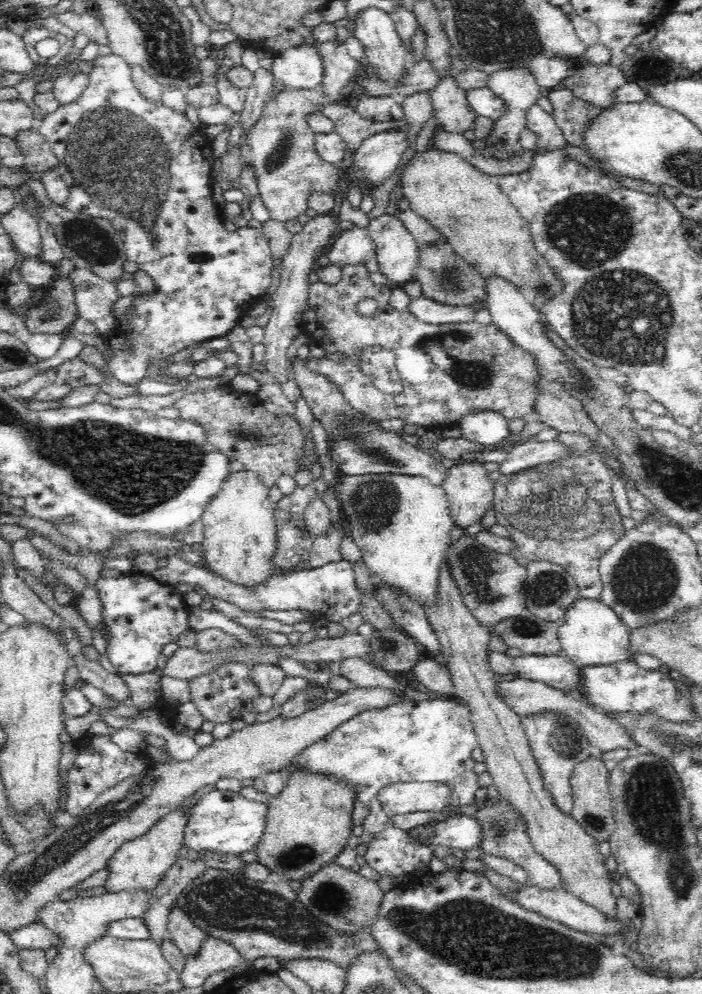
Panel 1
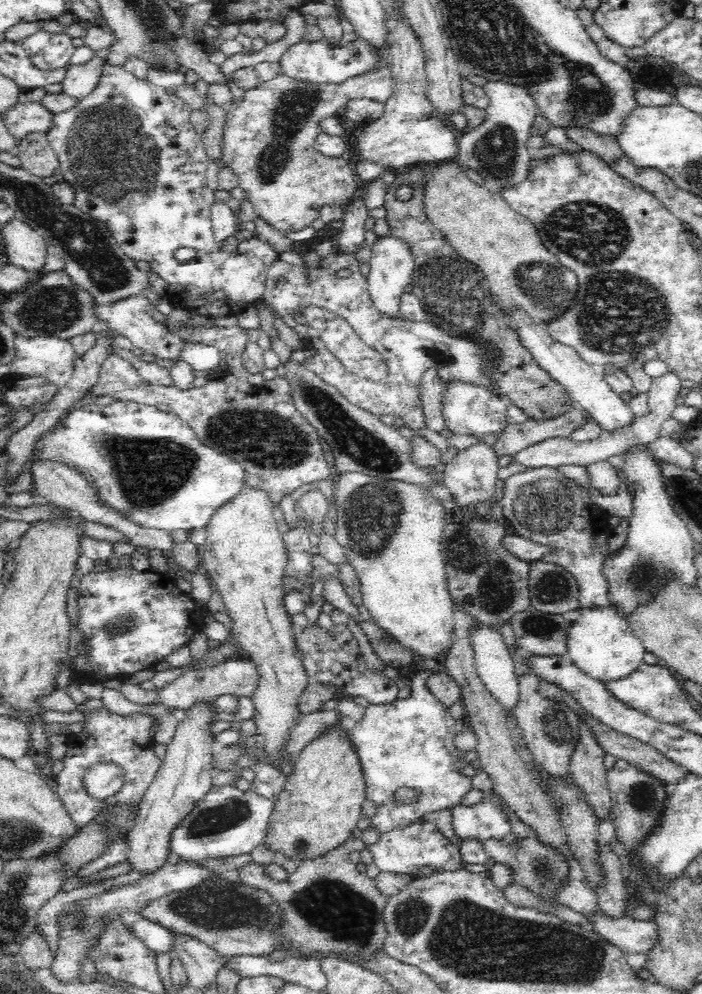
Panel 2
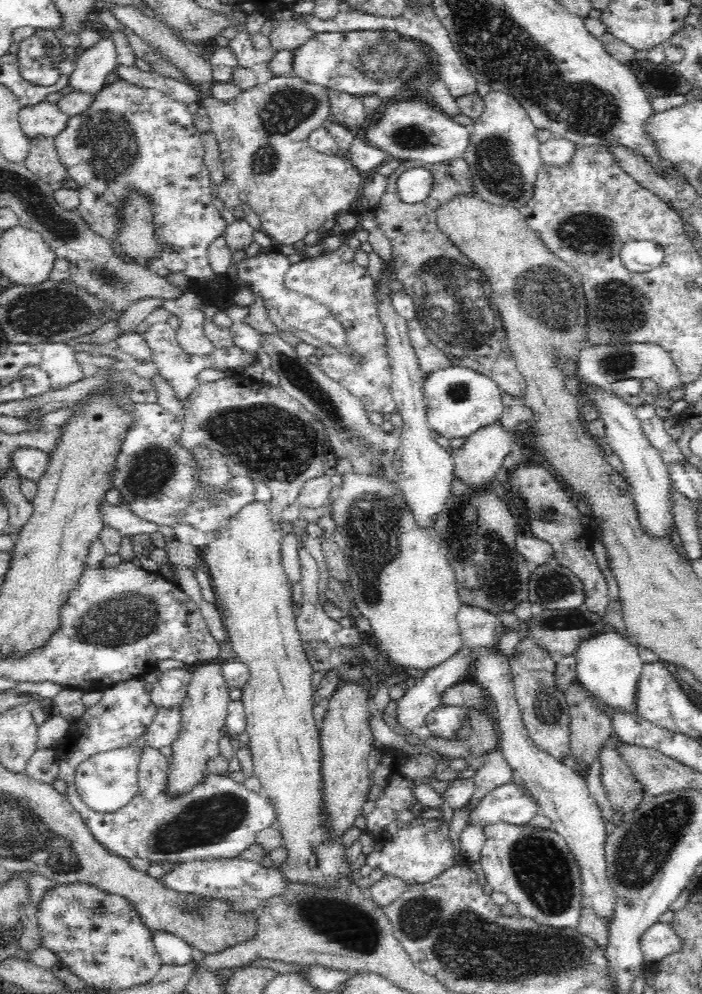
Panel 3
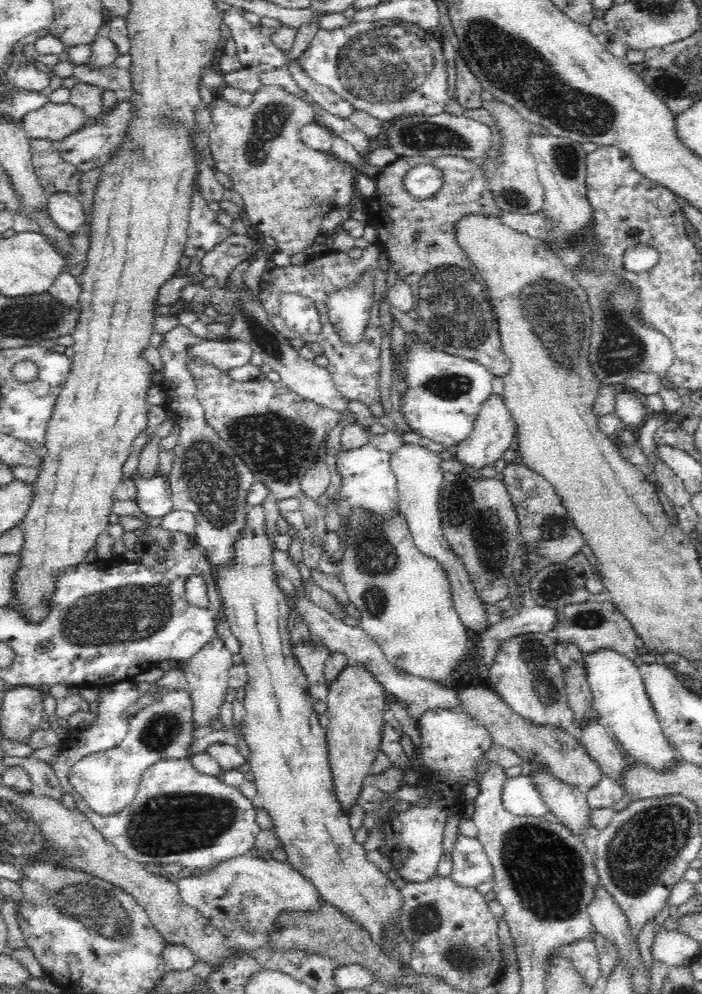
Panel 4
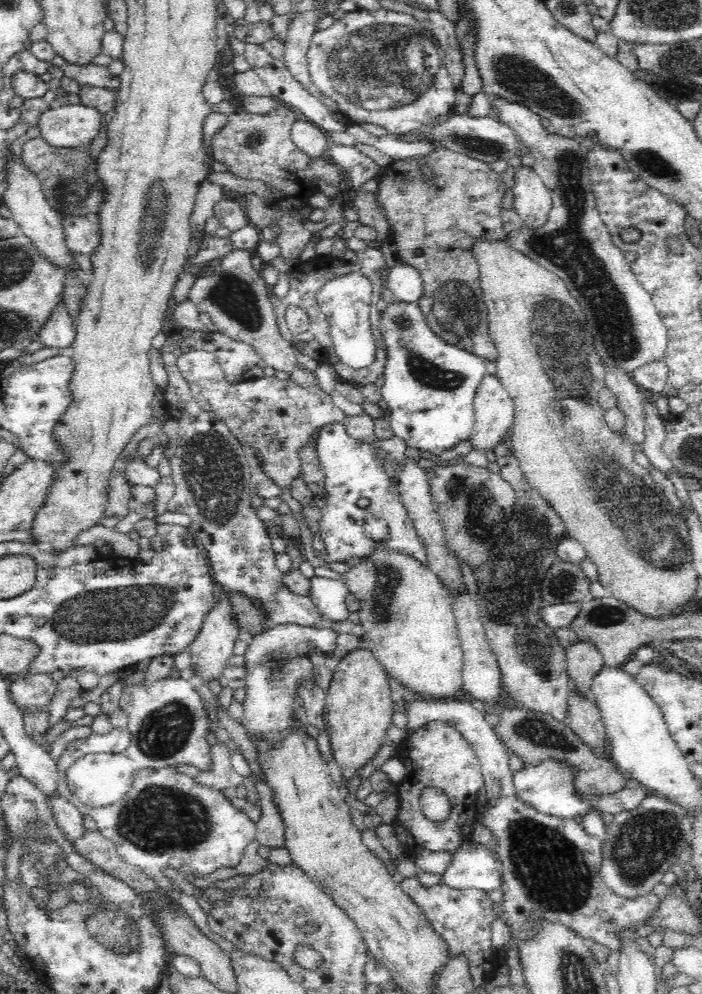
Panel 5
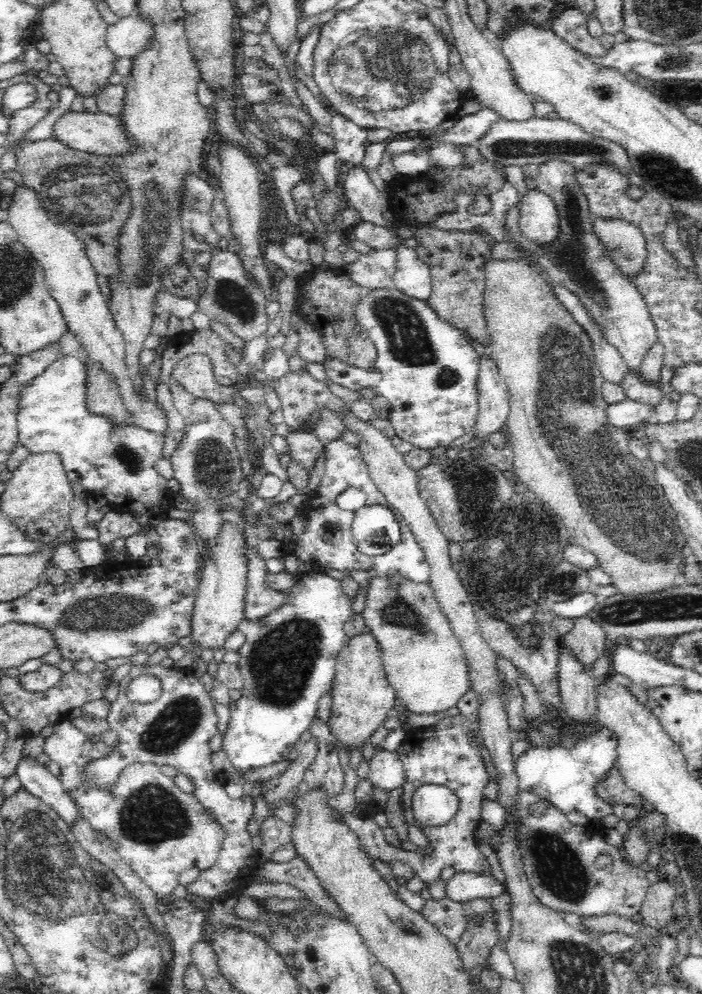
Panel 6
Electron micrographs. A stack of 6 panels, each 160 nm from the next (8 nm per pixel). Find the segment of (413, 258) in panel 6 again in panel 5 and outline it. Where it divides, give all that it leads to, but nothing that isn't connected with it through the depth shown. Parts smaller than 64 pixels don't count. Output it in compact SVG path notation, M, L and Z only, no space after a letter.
M397 260L386 280L386 286L395 300L419 302L424 294L424 281L420 271L410 263Z

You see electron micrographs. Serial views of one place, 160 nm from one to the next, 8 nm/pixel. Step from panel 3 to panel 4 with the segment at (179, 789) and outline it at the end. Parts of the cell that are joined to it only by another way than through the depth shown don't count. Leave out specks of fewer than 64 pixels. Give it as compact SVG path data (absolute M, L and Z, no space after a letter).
M216 628L213 637L198 650L194 657L185 661L185 677L188 689L194 701L194 726L199 732L204 732L212 717L219 714L220 707L225 703L226 690L231 685L231 671L233 653L227 648L224 633Z

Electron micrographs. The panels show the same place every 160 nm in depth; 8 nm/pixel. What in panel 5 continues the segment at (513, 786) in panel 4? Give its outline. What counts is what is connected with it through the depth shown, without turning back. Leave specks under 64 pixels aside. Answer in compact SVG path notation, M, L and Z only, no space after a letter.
M550 758L534 764L524 764L520 770L513 772L514 788L518 797L542 813L571 819L579 814L583 817L590 812L598 812L598 808L588 803L588 797L576 789L574 778L576 767L572 767L568 761Z

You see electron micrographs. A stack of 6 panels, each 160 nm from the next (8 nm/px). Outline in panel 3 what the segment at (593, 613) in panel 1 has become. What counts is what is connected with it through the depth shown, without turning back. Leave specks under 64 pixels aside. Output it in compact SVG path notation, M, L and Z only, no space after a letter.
M610 628L582 642L576 652L577 679L597 698L611 717L614 714L638 714L637 684L645 663L631 639Z

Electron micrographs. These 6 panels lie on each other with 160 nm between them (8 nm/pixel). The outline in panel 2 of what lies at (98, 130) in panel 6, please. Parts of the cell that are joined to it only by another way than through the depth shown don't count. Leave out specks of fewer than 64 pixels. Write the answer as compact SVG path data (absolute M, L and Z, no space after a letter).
M41 101L18 103L12 106L2 120L8 132L19 141L30 133L47 133L54 124L54 113L46 109Z

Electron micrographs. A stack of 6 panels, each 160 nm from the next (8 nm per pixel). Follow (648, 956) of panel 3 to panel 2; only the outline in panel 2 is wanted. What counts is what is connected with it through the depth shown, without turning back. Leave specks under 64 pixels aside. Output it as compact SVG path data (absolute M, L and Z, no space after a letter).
M600 910L597 916L588 920L594 924L594 932L625 953L631 951L648 955L660 942L660 930L656 922L628 917L610 919L602 915Z

